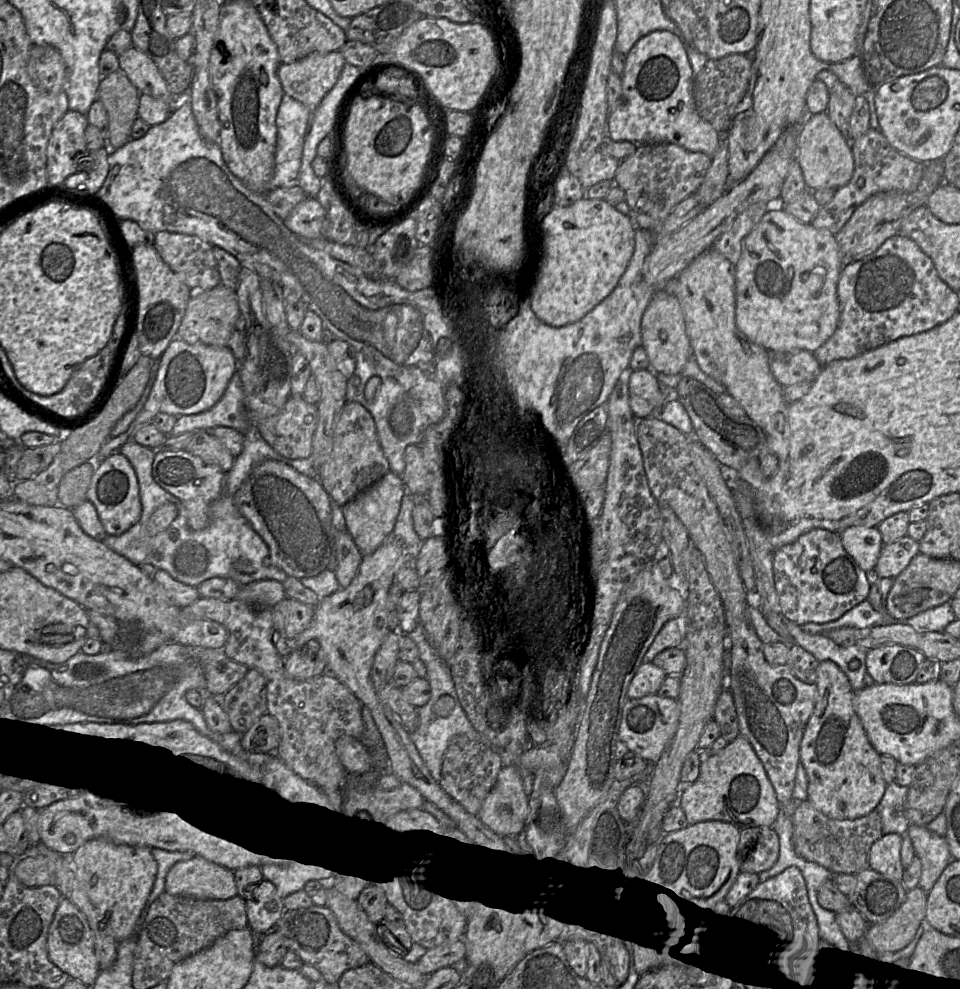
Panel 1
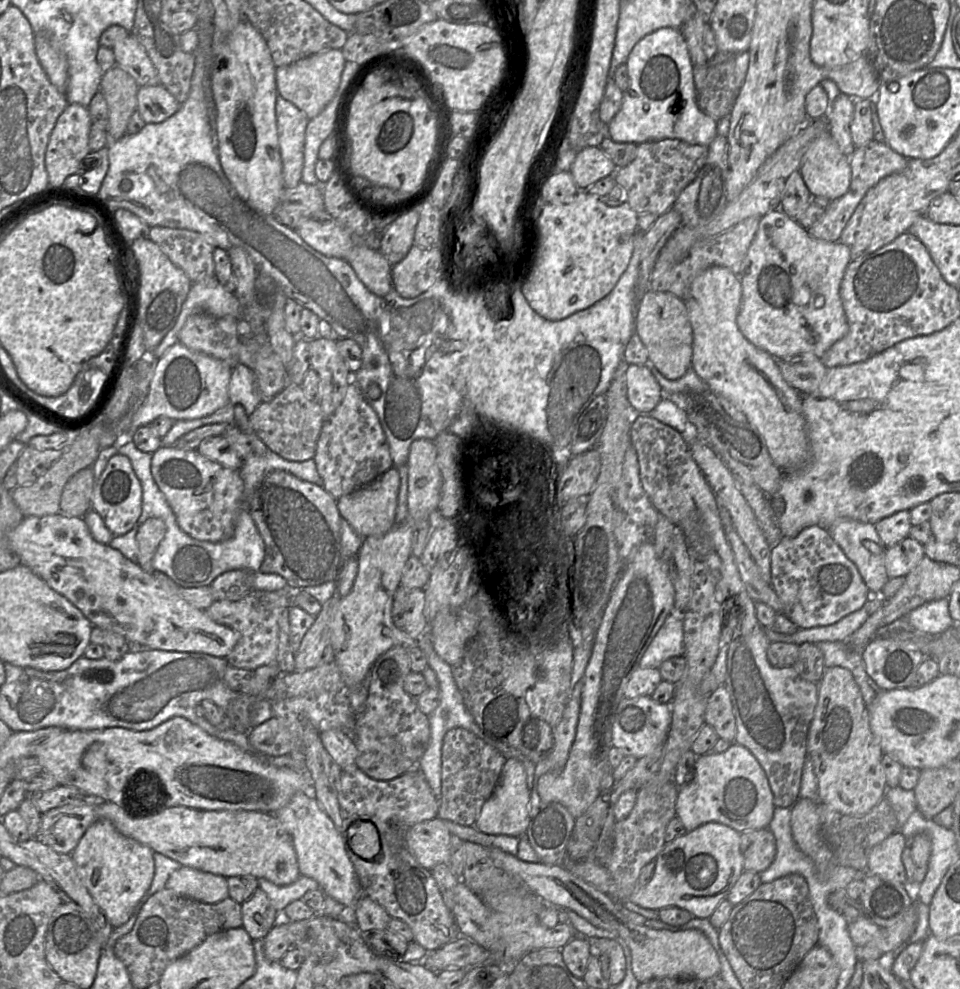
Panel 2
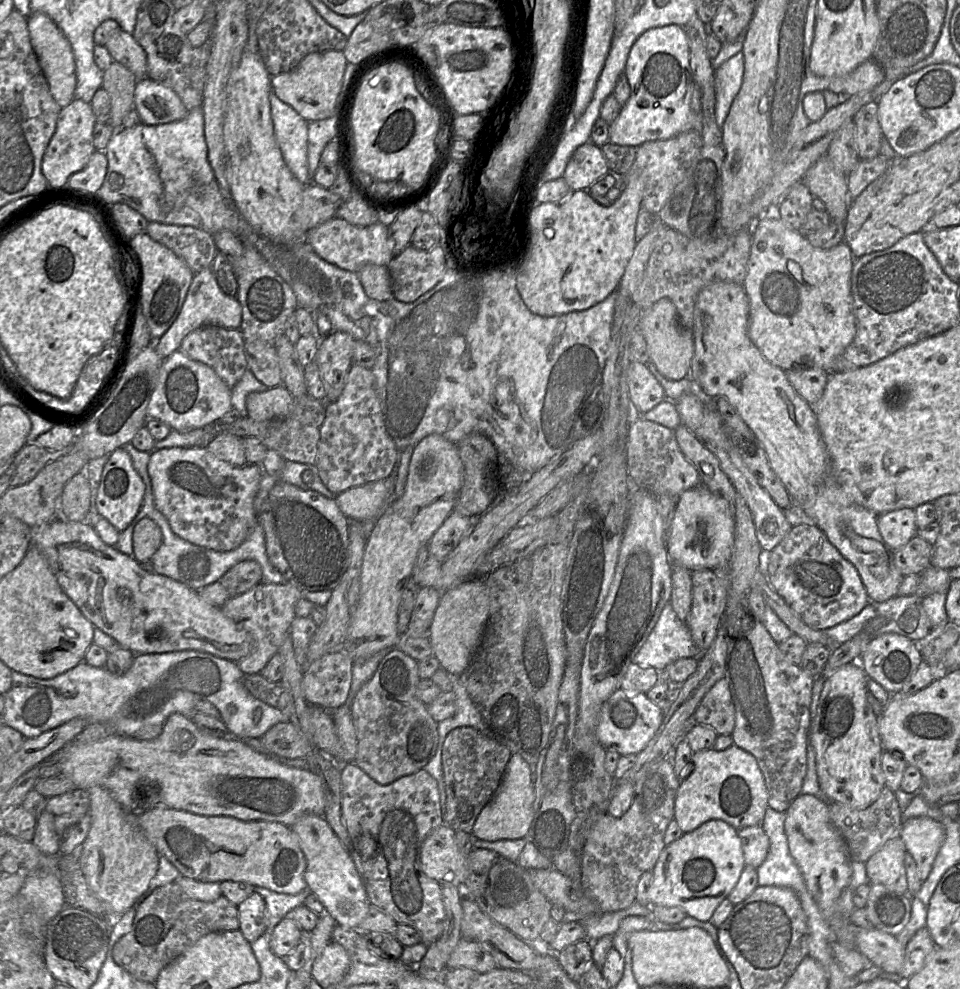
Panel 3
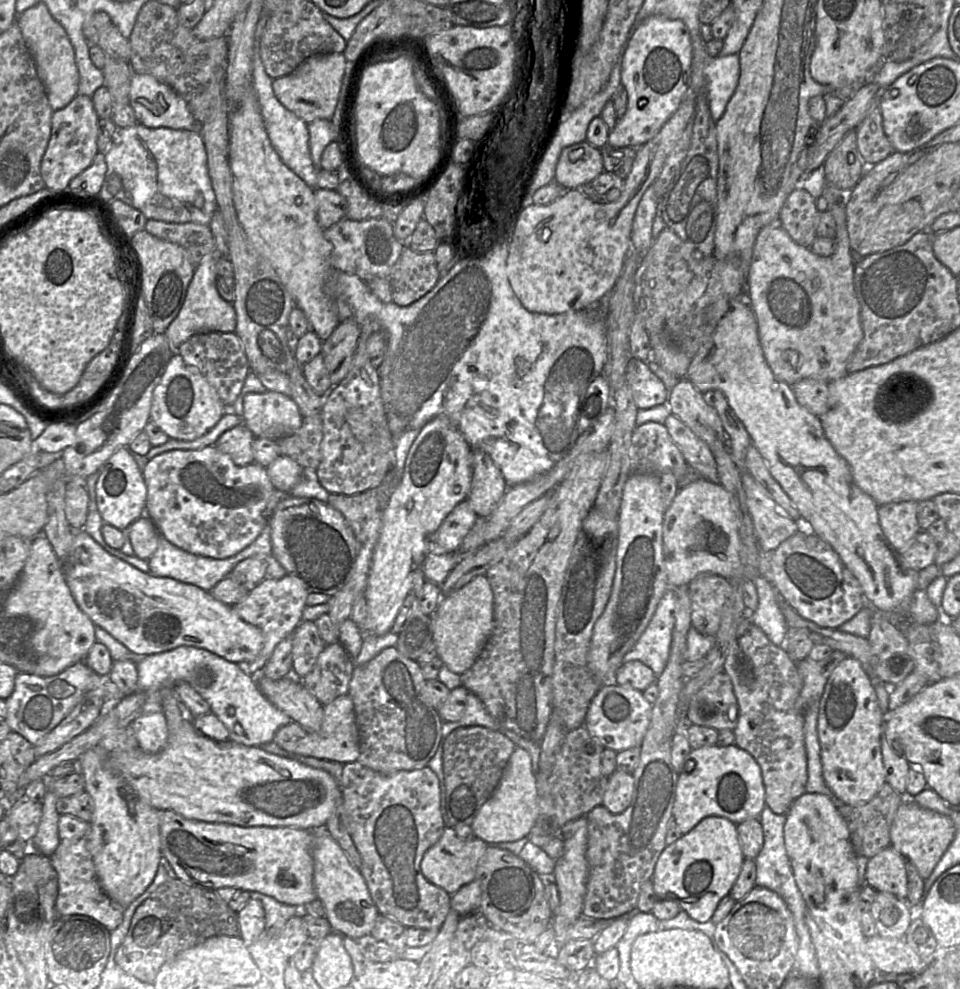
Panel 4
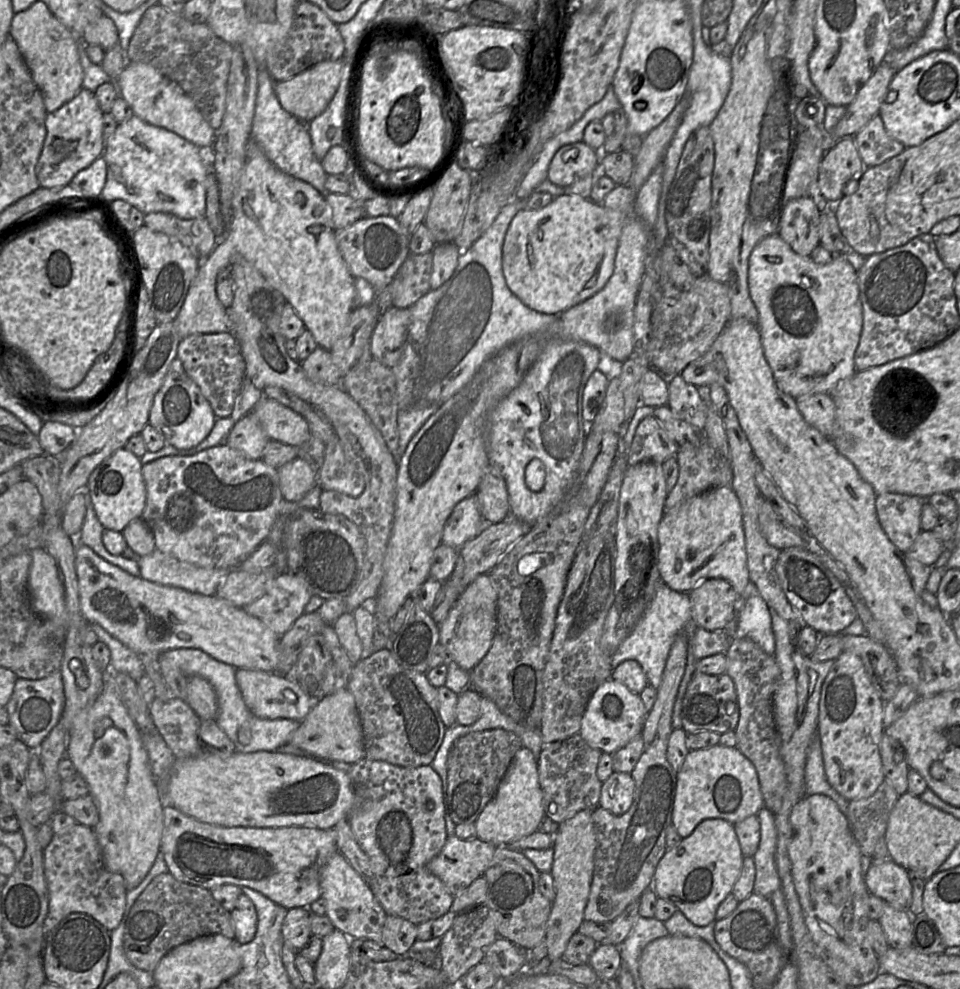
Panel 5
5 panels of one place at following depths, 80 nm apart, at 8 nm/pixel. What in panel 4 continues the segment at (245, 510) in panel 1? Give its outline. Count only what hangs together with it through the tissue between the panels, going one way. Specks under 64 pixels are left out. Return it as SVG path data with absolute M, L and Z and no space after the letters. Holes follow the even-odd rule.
M285 495L268 518L271 529L272 554L288 575L299 578L309 593L320 593L330 597L339 592L352 575L357 557L354 533L341 512L315 498Z

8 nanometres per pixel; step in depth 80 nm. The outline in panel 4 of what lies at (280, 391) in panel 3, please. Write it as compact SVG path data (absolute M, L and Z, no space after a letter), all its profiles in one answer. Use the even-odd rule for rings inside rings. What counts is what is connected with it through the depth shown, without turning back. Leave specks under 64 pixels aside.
M266 391L244 397L243 421L255 437L277 441L295 433L302 425L303 416L291 396Z

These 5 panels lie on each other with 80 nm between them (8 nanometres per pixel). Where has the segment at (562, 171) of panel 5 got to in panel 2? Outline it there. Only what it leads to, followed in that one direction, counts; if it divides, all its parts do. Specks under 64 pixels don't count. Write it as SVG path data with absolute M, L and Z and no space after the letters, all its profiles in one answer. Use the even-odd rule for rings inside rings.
M588 145L577 153L570 173L579 189L588 189L599 179L614 175L616 169L599 145Z

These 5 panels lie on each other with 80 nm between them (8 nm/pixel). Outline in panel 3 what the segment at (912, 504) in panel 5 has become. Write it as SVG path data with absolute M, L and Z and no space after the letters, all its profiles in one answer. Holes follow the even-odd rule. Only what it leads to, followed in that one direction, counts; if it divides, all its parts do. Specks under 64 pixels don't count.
M902 508L878 515L878 529L891 550L901 548L917 535L915 510Z

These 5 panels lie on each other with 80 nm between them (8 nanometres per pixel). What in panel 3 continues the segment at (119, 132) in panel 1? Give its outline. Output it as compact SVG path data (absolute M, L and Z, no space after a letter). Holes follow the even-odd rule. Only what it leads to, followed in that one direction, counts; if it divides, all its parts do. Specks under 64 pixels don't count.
M113 61L103 71L102 88L110 97L110 124L116 129L122 128L127 113L134 108L134 91L138 79L122 64Z

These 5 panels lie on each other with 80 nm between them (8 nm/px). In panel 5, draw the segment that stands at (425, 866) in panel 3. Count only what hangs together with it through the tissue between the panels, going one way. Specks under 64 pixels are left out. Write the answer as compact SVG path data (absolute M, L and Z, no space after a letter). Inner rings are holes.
M456 834L447 836L443 848L427 864L427 869L455 896L483 876L492 864L495 849L495 845L480 838L463 840Z

